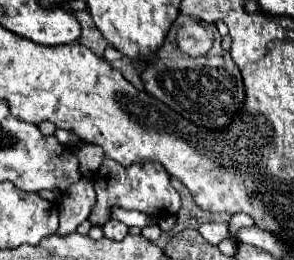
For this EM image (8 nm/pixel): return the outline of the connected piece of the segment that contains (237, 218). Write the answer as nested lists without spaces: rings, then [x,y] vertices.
[[[235,214],[231,220],[229,220],[229,236],[231,238],[235,238],[235,230],[243,230],[243,226],[251,226],[253,224],[253,220],[251,220],[251,216],[247,216],[247,214]]]

